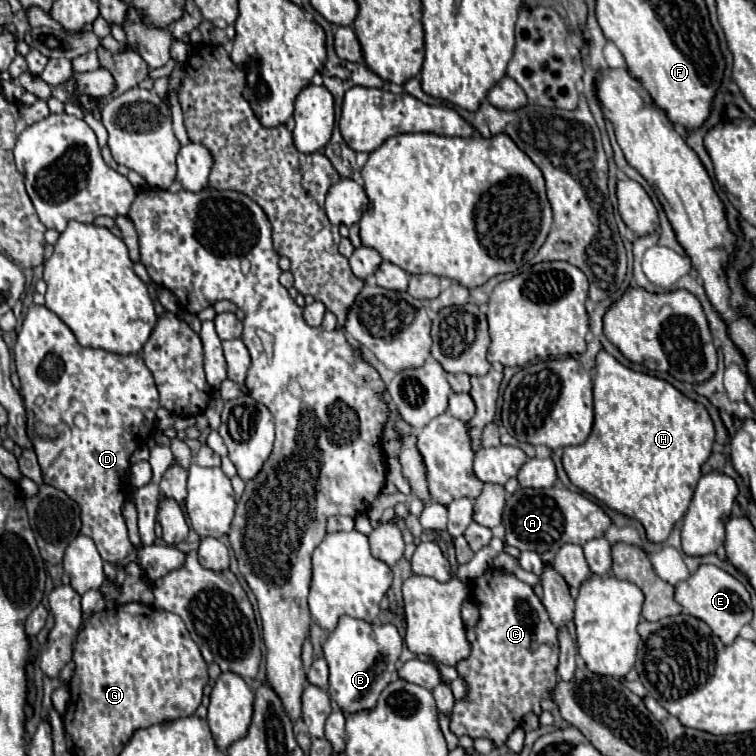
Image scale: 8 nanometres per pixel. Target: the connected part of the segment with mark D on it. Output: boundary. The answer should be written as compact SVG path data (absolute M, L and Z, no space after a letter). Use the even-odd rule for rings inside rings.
M30 306L22 330L14 346L14 362L20 376L20 396L24 400L28 424L28 440L38 456L42 470L42 480L46 484L66 492L80 506L80 534L94 540L102 560L116 564L122 562L132 550L128 540L126 520L122 516L122 506L130 498L128 470L130 456L136 448L146 444L156 430L156 410L158 390L152 378L152 372L146 368L144 360L138 354L118 356L106 350L82 348L72 334L72 330L46 306ZM82 414L88 420L88 428L80 430L74 426L74 416Z

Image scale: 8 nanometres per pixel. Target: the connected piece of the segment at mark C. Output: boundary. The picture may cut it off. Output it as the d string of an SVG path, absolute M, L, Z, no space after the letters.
M488 570L482 578L472 582L472 598L480 608L480 622L476 626L476 642L472 644L470 658L458 664L458 674L468 684L468 694L464 700L454 704L450 730L456 736L468 734L470 738L492 738L496 746L502 746L508 734L520 726L522 718L528 712L540 714L540 700L550 696L550 690L556 684L556 666L558 666L558 636L554 624L550 624L548 612L542 606L540 598L534 594L532 586L518 580L512 574L500 570Z

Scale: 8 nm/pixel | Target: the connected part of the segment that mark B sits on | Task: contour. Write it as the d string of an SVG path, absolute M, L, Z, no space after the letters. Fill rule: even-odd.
M342 616L336 630L324 642L324 658L330 668L330 696L342 708L342 712L360 712L366 708L374 708L380 692L390 684L392 674L396 670L398 656L402 652L402 638L392 624L370 624L366 620L356 620L350 616ZM378 660L384 660L384 666L378 666Z

